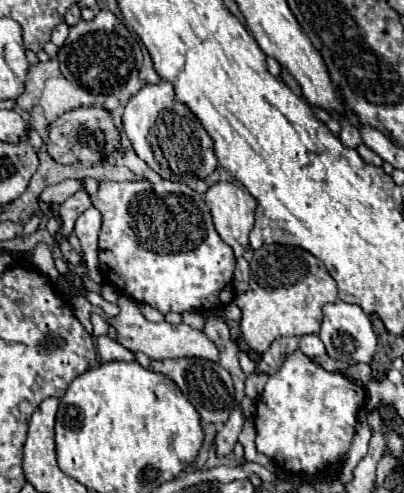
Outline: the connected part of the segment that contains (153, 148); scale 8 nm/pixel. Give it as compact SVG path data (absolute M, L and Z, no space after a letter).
M167 81L145 85L129 99L123 113L123 129L139 159L143 159L163 179L177 183L207 179L219 165L213 151L213 139L191 109L175 99L173 85Z

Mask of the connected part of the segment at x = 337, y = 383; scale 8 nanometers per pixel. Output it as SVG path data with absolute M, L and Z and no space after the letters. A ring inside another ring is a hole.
M297 349L289 353L281 369L269 377L257 399L257 451L287 471L315 473L327 463L339 461L349 451L355 415L363 405L365 393L347 375L323 369Z

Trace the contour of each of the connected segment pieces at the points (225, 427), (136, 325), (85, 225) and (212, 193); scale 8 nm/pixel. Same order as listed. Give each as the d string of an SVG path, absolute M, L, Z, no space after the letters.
M235 407L229 415L229 419L219 427L219 433L215 437L215 445L217 445L217 455L223 457L223 455L229 455L233 451L233 445L237 443L237 437L243 429L243 423L245 423L245 417L243 417L243 411L241 407Z
M125 297L125 305L121 305L119 315L113 317L109 323L117 331L117 343L121 343L125 349L133 353L145 353L149 359L157 359L157 361L179 359L179 357L199 357L199 359L209 359L209 361L219 359L217 347L207 339L205 333L191 329L185 323L179 323L179 325L171 325L167 321L151 323L139 313L137 301L131 297Z
M89 207L75 221L75 235L83 249L88 275L95 283L102 283L104 280L103 274L99 271L99 261L97 261L99 229L101 229L101 213L95 207Z
M231 181L209 187L205 201L211 209L219 237L233 249L235 259L239 259L249 243L257 201L249 195L249 191L237 187Z

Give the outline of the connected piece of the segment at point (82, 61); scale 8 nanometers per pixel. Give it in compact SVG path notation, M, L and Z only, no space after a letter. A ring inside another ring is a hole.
M101 9L93 21L79 21L77 25L69 27L69 37L65 45L59 49L59 69L63 77L93 95L111 95L119 91L129 81L131 73L141 69L141 63L143 63L143 51L139 35L129 27L125 27L109 9Z

